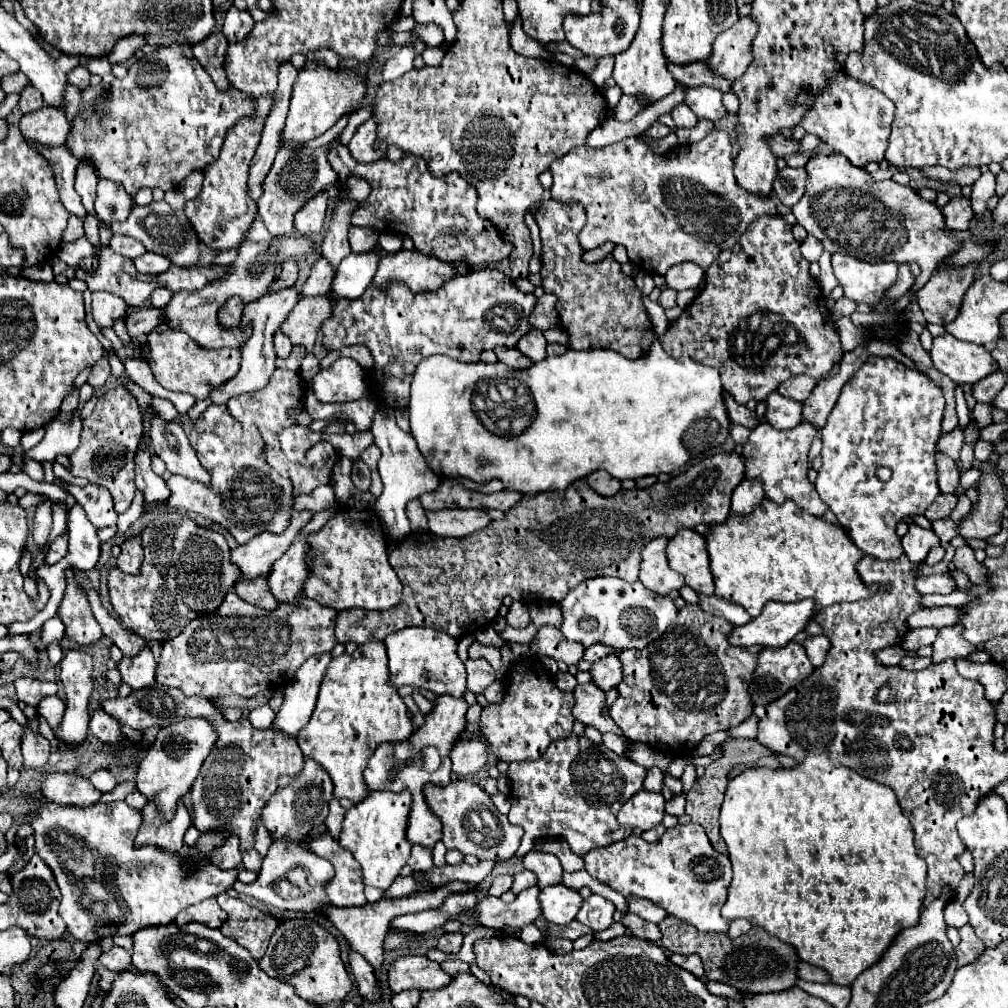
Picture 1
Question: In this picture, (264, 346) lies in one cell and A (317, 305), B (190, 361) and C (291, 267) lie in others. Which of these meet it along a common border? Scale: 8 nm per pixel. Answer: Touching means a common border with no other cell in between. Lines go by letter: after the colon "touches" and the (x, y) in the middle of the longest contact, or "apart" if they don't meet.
A: touches (288, 313)
B: touches (230, 377)
C: touches (282, 289)

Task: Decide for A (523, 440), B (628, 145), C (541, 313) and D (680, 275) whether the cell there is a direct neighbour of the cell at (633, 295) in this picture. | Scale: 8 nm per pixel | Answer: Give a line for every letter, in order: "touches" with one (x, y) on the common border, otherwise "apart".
A: touches (613, 351)
B: touches (582, 225)
C: touches (556, 305)
D: apart

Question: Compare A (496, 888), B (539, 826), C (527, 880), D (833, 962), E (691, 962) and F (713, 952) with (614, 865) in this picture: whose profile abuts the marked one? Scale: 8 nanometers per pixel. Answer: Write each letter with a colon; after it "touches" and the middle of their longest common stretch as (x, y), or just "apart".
A: apart
B: touches (606, 845)
C: apart
D: touches (727, 890)
E: apart
F: touches (694, 925)

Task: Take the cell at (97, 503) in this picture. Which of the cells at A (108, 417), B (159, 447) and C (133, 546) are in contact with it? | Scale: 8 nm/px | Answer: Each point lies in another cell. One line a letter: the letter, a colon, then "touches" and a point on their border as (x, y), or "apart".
A: touches (109, 495)
B: apart
C: apart

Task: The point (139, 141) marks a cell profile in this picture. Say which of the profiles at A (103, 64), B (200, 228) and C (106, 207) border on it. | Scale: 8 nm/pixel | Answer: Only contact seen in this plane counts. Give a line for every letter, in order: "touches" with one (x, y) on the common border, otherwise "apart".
A: touches (109, 88)
B: touches (229, 130)
C: touches (117, 182)

